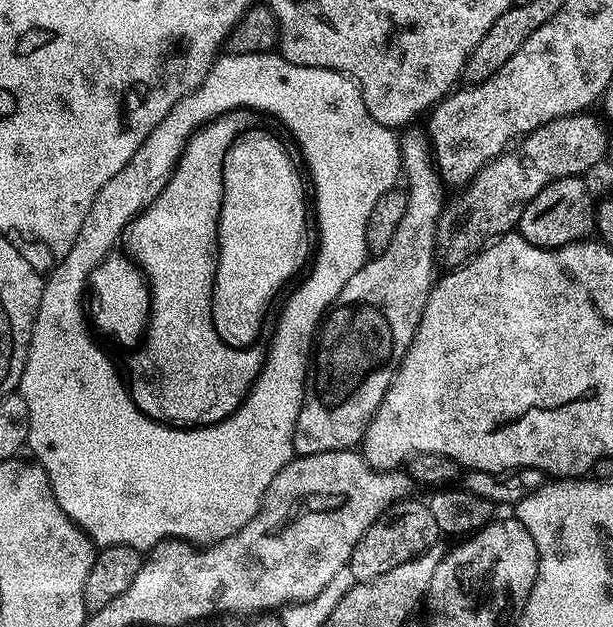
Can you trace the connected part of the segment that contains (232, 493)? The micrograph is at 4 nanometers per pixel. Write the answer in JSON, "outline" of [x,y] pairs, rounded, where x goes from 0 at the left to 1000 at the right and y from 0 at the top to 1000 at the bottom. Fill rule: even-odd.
{"outline":[[[440,81],[356,89],[326,139],[279,171],[266,196],[259,196],[253,209],[240,215],[227,241],[214,247],[214,260],[207,260],[207,266],[201,266],[201,273],[194,273],[194,279],[188,279],[188,285],[175,290],[162,311],[155,311],[155,324],[148,324],[148,337],[142,337],[142,349],[135,349],[135,362],[116,400],[109,400],[104,413],[88,423],[85,435],[73,445],[70,477],[64,477],[64,496],[57,502],[31,616],[47,657],[46,721],[54,721],[49,724],[60,740],[72,745],[96,809],[103,809],[103,815],[145,855],[153,871],[206,869],[225,879],[241,879],[266,861],[294,860],[333,872],[370,860],[426,813],[442,764],[449,764],[449,758],[455,758],[481,727],[481,668],[498,635],[498,603],[507,593],[507,565],[517,528],[553,464],[566,458],[573,439],[579,439],[579,432],[597,419],[595,375],[605,330],[612,330],[625,305],[649,293],[654,281],[649,220],[643,207],[605,190],[592,164],[592,152],[576,128],[538,110],[476,104]],[[378,174],[409,174],[440,188],[454,187],[460,193],[457,198],[478,211],[476,223],[481,231],[485,223],[511,281],[507,308],[517,313],[517,372],[524,386],[519,391],[515,386],[514,408],[496,437],[499,442],[489,443],[491,456],[467,477],[452,512],[449,506],[432,577],[380,660],[369,671],[349,678],[264,678],[220,649],[209,619],[202,612],[197,616],[197,601],[183,573],[165,558],[163,549],[145,544],[148,518],[140,494],[132,494],[132,472],[140,472],[158,410],[178,397],[178,384],[197,384],[223,341],[261,311],[266,298],[272,298],[289,255],[299,247],[315,214]]]}

